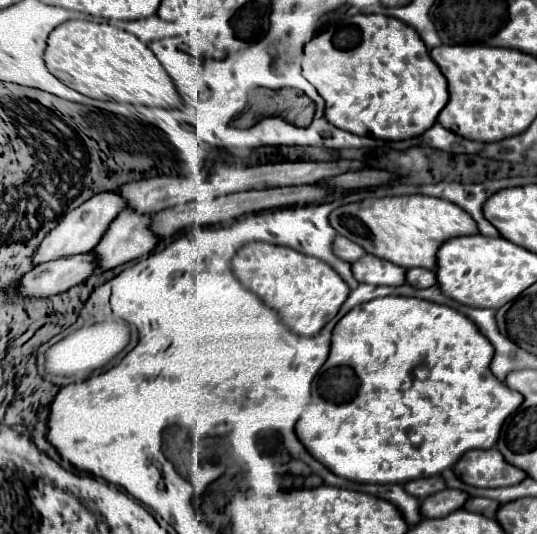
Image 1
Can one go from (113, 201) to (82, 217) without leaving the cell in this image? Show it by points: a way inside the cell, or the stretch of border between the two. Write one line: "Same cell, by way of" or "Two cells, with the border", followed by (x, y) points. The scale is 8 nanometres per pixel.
Same cell, by way of (97, 211)

